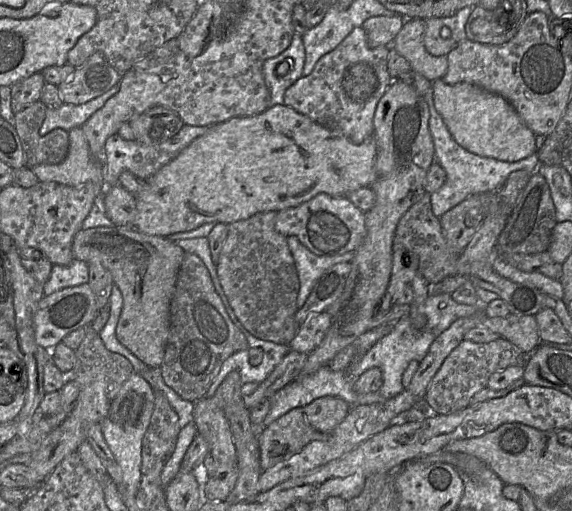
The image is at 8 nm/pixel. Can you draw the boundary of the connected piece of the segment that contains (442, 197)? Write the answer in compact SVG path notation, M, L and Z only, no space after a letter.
M432 86L427 90L423 98L429 110L428 127L434 146L434 158L444 169L447 176L445 183L430 197L431 209L436 217L440 218L444 213L472 194L494 192L505 183L512 172L525 170L529 173L534 173L541 164L537 153L514 162L500 161L470 153L454 140L442 117L437 112L434 106Z

